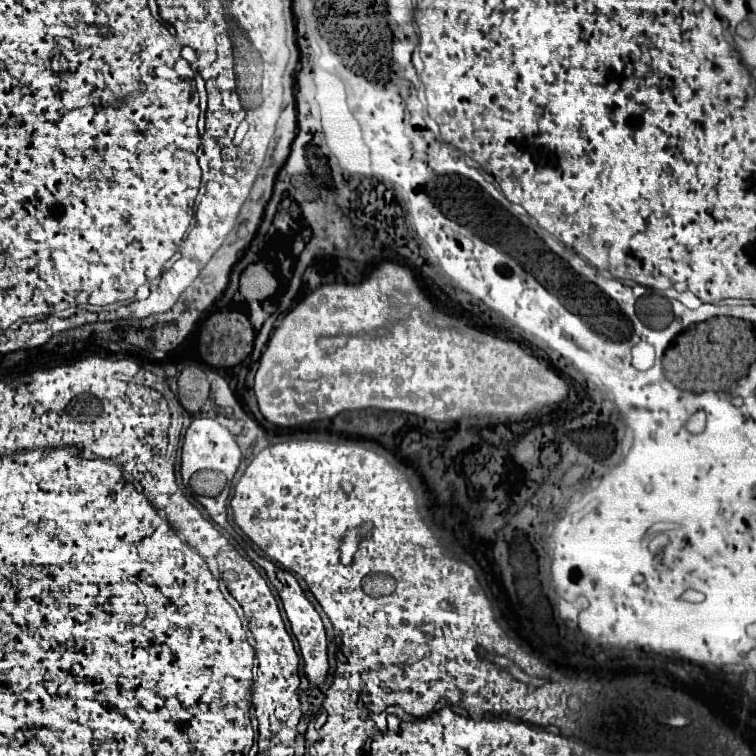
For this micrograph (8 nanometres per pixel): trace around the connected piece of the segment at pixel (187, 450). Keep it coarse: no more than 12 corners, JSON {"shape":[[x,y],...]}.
{"shape":[[198,417],[184,435],[182,479],[200,469],[234,477],[240,447],[214,419]]}

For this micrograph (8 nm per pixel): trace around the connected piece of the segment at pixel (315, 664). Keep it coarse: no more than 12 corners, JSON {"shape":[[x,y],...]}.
{"shape":[[290,571],[270,579],[306,661],[310,683],[328,675],[326,631]]}

